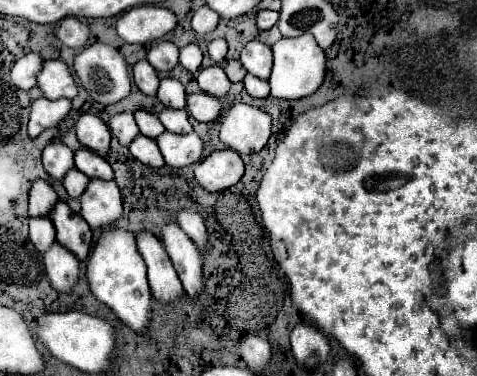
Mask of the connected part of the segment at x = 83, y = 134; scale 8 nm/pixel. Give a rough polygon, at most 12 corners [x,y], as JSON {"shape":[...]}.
{"shape":[[95,114],[77,120],[79,142],[105,156],[111,132]]}

